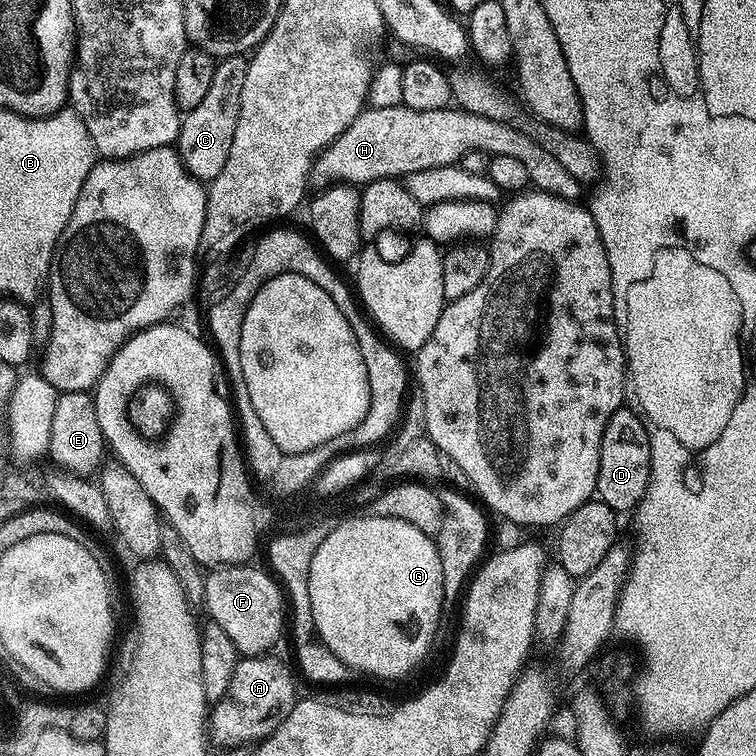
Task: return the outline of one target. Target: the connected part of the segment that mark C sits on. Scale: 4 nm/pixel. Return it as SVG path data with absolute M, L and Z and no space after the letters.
M243 55L225 56L214 70L214 82L210 82L210 91L198 106L187 109L180 122L180 133L176 135L175 149L185 170L195 180L211 182L222 174L226 158L230 158L230 146L234 143L234 126L238 126L242 82L246 82L248 60Z

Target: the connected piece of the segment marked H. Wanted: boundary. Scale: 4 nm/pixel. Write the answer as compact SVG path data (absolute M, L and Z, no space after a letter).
M399 104L385 108L365 107L358 118L354 118L354 122L350 122L333 143L313 159L310 180L320 190L334 184L363 186L375 180L403 178L414 170L454 164L472 151L486 152L490 157L506 154L522 162L533 189L567 200L576 200L582 190L582 184L571 177L549 151L542 150L521 131L502 122L464 112L457 106L442 110L410 110Z

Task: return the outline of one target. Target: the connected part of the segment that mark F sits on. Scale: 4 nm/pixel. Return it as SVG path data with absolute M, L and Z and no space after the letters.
M252 567L218 568L209 571L204 578L202 604L204 608L208 607L207 619L226 630L241 657L271 653L280 631L286 628L286 596L281 585L267 571L264 573L262 569Z

